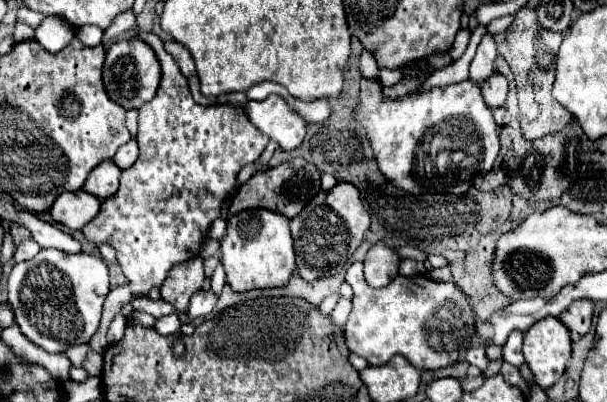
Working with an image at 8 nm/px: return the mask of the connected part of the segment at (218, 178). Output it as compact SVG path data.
M138 30L136 36L158 56L162 80L154 100L138 110L136 140L140 156L136 164L122 172L118 192L112 198L102 200L96 220L82 228L88 242L96 246L114 246L118 264L126 270L128 278L126 286L109 292L99 328L89 342L90 348L100 354L109 345L107 330L112 319L121 313L122 306L130 303L132 296L146 294L152 286L162 286L174 264L198 256L210 224L220 216L222 200L238 190L236 174L242 166L254 162L270 142L248 124L244 108L196 104L186 78L164 50L162 40L156 34L142 30Z

